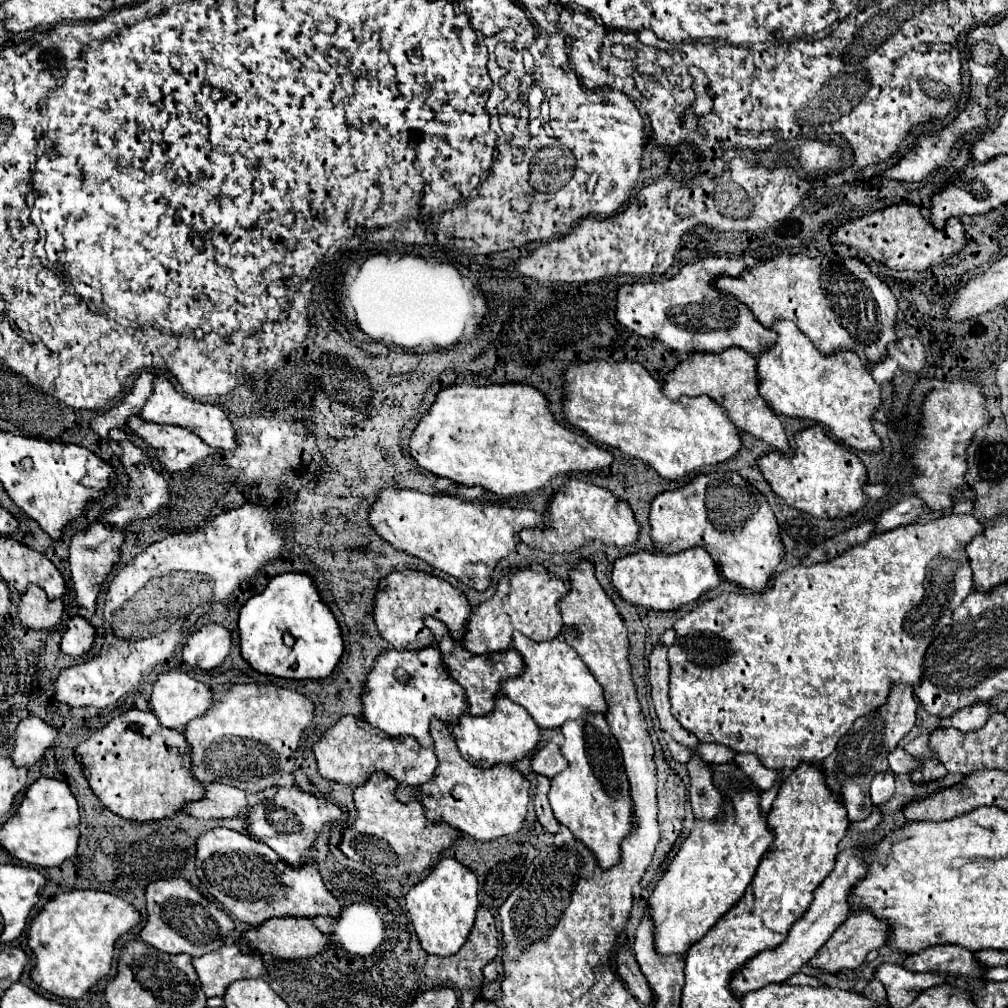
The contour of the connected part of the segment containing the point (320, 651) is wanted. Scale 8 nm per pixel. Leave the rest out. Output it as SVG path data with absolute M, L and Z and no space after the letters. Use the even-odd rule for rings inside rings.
M286 572L286 574L274 576L268 582L268 586L264 588L264 592L252 596L244 604L244 608L240 610L238 632L240 632L240 650L242 650L244 660L248 660L248 664L254 670L258 670L262 674L270 674L270 676L296 678L296 680L326 678L336 668L336 664L340 662L340 658L344 654L344 640L342 640L340 624L334 618L328 604L322 600L322 596L316 588L316 582L304 572ZM286 632L296 638L292 648L288 648L284 644L284 634Z

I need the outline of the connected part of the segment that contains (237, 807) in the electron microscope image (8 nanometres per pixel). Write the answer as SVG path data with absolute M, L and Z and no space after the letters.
M210 784L206 788L204 800L196 804L186 804L184 812L200 820L220 820L234 818L248 810L248 796L244 790L226 784Z

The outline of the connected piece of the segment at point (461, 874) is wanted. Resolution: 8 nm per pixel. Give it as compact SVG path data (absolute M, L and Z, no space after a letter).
M454 858L440 860L432 874L424 882L412 886L406 895L406 909L422 948L432 956L444 958L454 956L470 936L478 906L478 880Z

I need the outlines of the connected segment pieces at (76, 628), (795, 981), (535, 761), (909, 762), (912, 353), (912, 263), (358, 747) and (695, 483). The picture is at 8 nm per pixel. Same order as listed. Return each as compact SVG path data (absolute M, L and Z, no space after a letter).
M74 616L68 624L66 634L62 636L60 648L64 654L72 658L84 658L84 654L92 650L94 642L96 642L96 628L92 628L92 624L86 618Z
M802 972L794 974L792 978L785 980L784 983L790 985L810 985L814 987L825 987L825 985L822 984L818 978L814 978L814 976L808 976L808 974L802 974Z
M554 742L544 744L532 758L532 770L548 778L560 774L564 768L568 768L568 760L562 756L560 746Z
M896 748L896 752L888 756L888 762L892 764L894 774L912 774L918 768L918 760L902 748Z
M900 338L888 346L888 356L894 358L902 370L920 372L926 364L926 350L918 338Z
M896 204L884 208L880 212L872 212L858 220L850 220L838 228L836 234L830 236L832 244L846 244L856 248L862 254L868 254L880 264L886 264L892 270L912 270L912 272L926 272L936 264L960 254L968 244L964 234L964 226L958 218L948 220L944 230L936 230L930 220L926 220L918 206L910 204Z
M344 716L314 744L318 772L332 782L346 786L362 786L374 772L394 778L400 786L420 786L434 778L438 760L432 750L422 748L412 736L392 738L380 730L372 730L364 716Z
M736 472L700 474L678 490L658 494L652 502L650 524L652 540L664 554L700 546L708 550L730 582L752 594L770 588L770 578L786 554L766 496Z

